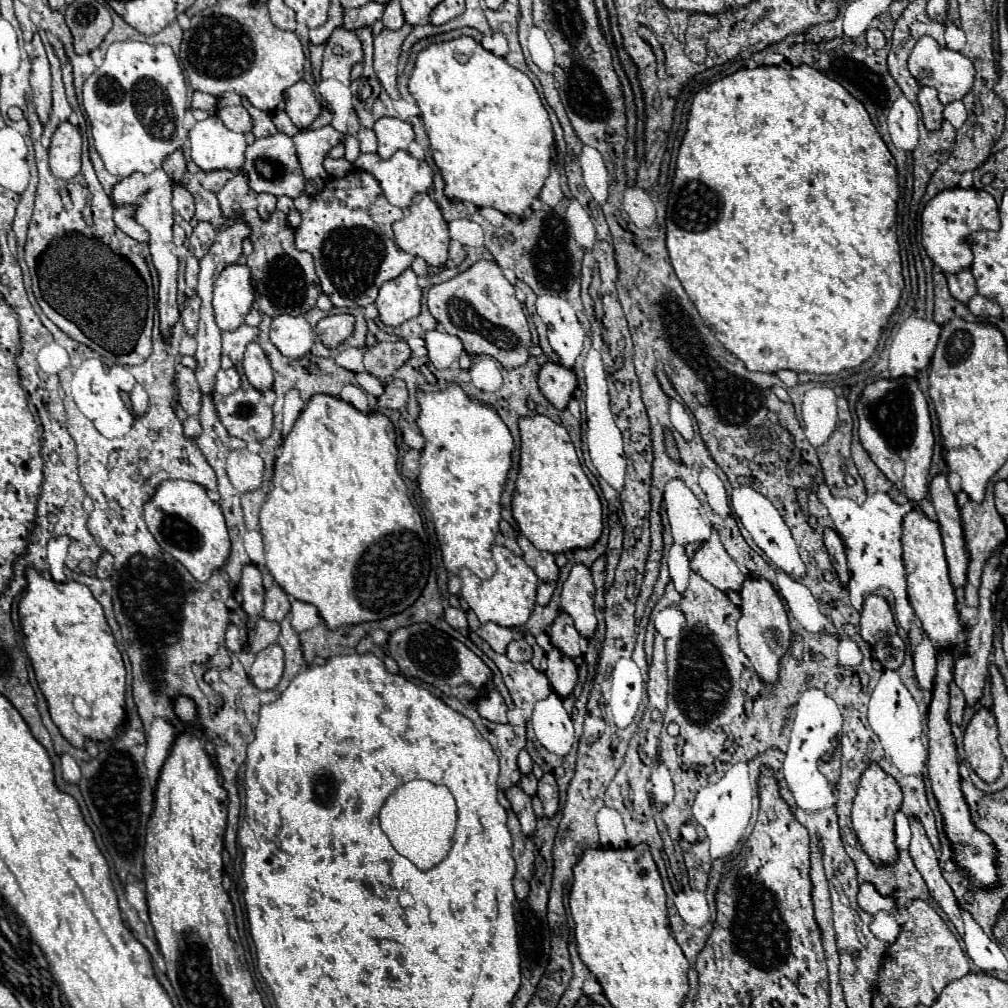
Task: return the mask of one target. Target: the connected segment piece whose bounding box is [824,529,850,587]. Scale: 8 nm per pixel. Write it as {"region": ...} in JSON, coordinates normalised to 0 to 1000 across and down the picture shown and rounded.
{"region":[[[827,525],[817,527],[817,541],[823,549],[823,557],[829,564],[829,568],[831,568],[831,574],[833,574],[835,582],[839,582],[841,574],[843,574],[841,561],[839,561],[839,545],[837,545],[837,539],[835,539],[835,535],[831,533],[831,529]]]}

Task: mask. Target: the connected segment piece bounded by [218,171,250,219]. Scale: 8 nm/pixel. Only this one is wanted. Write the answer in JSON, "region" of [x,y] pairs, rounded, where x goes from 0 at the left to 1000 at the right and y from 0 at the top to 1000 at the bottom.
{"region":[[[234,172],[232,178],[228,178],[222,188],[216,191],[216,199],[218,199],[218,209],[222,211],[222,215],[230,215],[232,211],[238,209],[238,199],[240,195],[248,189],[246,186],[246,178],[244,172]]]}

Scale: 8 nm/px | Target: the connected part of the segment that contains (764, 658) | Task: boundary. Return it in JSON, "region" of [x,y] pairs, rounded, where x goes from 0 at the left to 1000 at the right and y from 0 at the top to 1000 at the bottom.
{"region":[[[740,574],[738,582],[734,586],[734,592],[736,592],[736,600],[734,600],[736,612],[732,616],[734,644],[748,660],[752,672],[762,680],[768,680],[772,676],[772,668],[774,668],[774,654],[778,652],[778,648],[782,646],[782,642],[786,638],[786,626],[782,620],[780,604],[776,600],[772,588],[760,574]]]}

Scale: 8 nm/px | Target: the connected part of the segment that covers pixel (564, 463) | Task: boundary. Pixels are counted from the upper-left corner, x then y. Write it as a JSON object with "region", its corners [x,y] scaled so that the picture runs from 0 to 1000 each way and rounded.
{"region":[[[540,412],[516,416],[516,465],[508,509],[526,539],[548,551],[587,543],[597,529],[597,499],[577,467],[563,428]]]}

